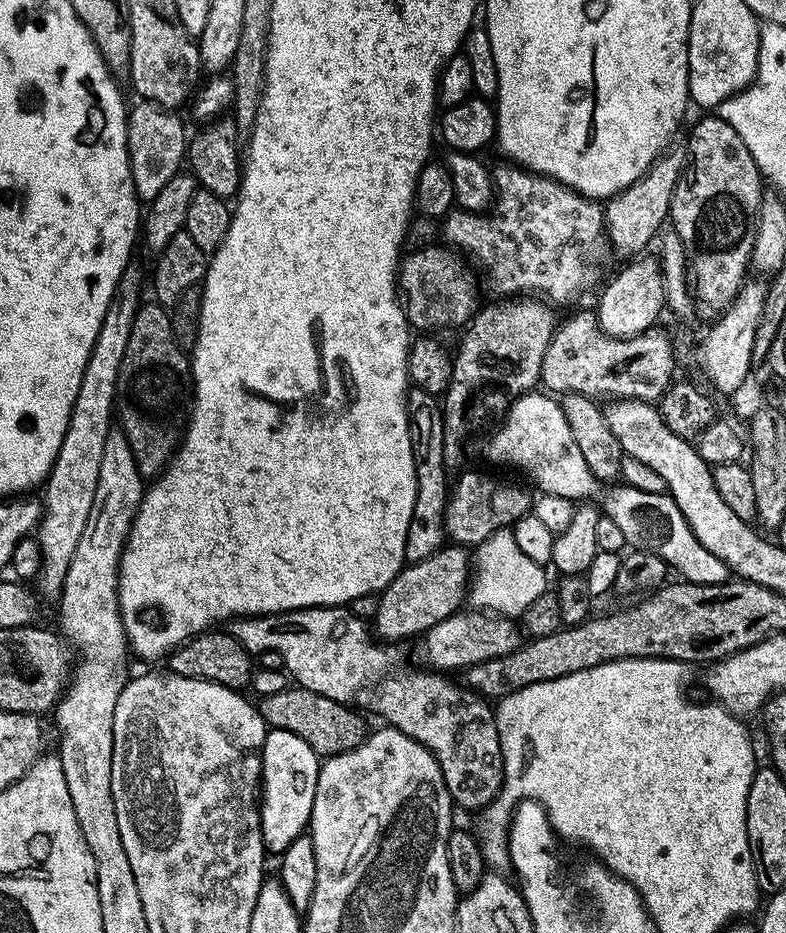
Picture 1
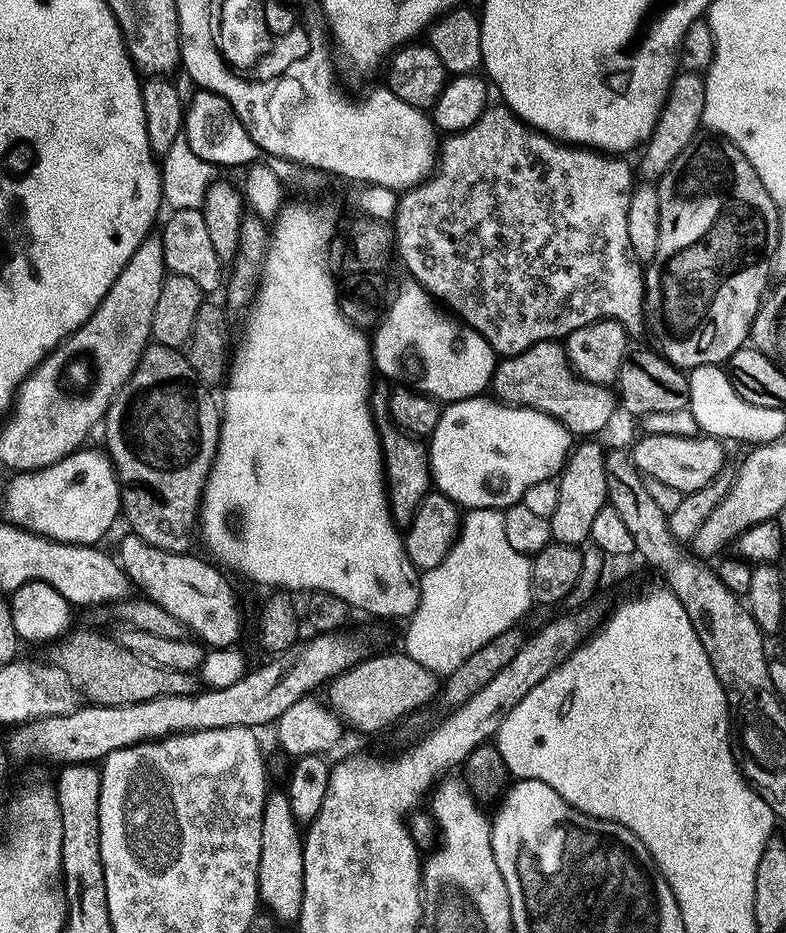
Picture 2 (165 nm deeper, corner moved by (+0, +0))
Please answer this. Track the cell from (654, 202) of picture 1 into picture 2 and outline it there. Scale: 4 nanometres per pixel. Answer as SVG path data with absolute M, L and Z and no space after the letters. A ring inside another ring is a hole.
M677 71L675 78L672 79L670 90L666 94L666 102L658 114L658 122L654 126L652 136L639 153L639 155L641 154L640 168L638 164L639 175L641 172L642 175L649 176L647 178L649 181L659 181L664 172L670 170L674 158L678 158L678 154L682 154L682 150L686 150L686 146L690 146L697 139L696 131L701 131L705 110L704 76L698 72Z

